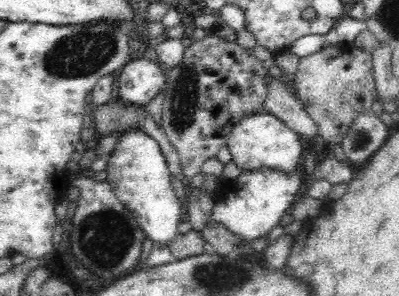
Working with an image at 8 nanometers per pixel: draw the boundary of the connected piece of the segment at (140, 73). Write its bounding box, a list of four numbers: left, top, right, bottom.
[117,57,166,106]

